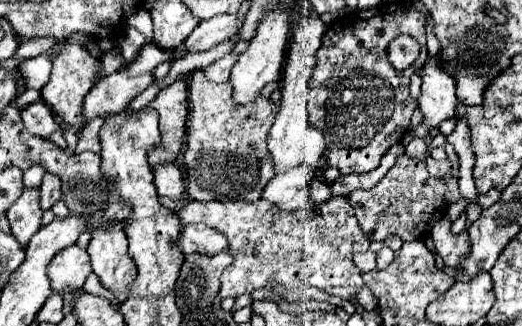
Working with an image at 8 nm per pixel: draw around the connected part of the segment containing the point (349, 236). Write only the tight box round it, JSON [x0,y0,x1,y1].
[178,196,370,300]

